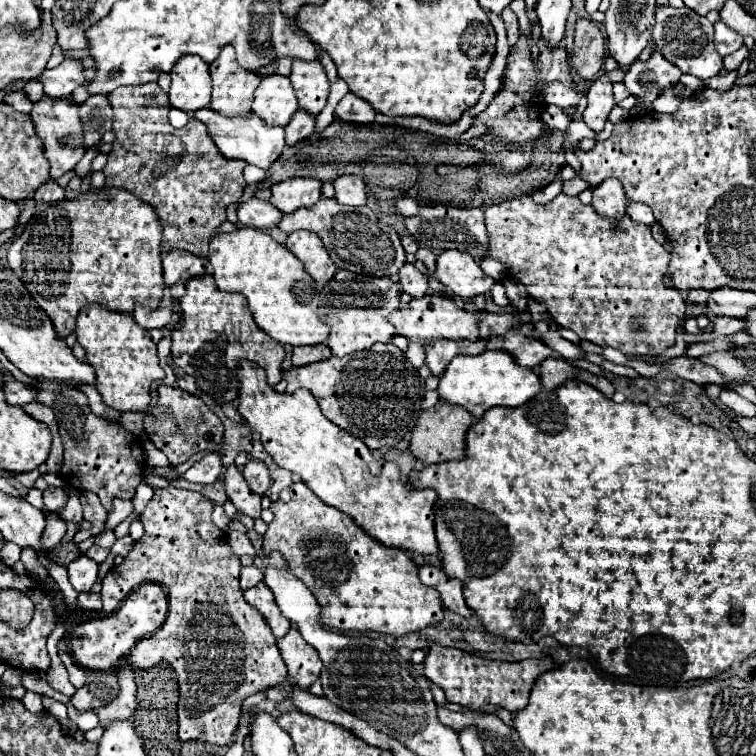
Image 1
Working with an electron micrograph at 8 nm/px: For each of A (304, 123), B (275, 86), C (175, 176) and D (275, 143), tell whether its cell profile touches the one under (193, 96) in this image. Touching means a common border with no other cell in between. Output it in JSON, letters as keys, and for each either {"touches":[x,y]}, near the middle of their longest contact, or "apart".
{"A":"apart","B":"apart","C":{"touches":[168,100]},"D":{"touches":[200,109]}}

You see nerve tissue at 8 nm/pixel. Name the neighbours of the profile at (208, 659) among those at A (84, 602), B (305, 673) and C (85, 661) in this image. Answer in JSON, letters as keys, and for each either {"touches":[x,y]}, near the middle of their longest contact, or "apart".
{"A":{"touches":[101,601]},"B":{"touches":[282,659]},"C":{"touches":[165,616]}}

